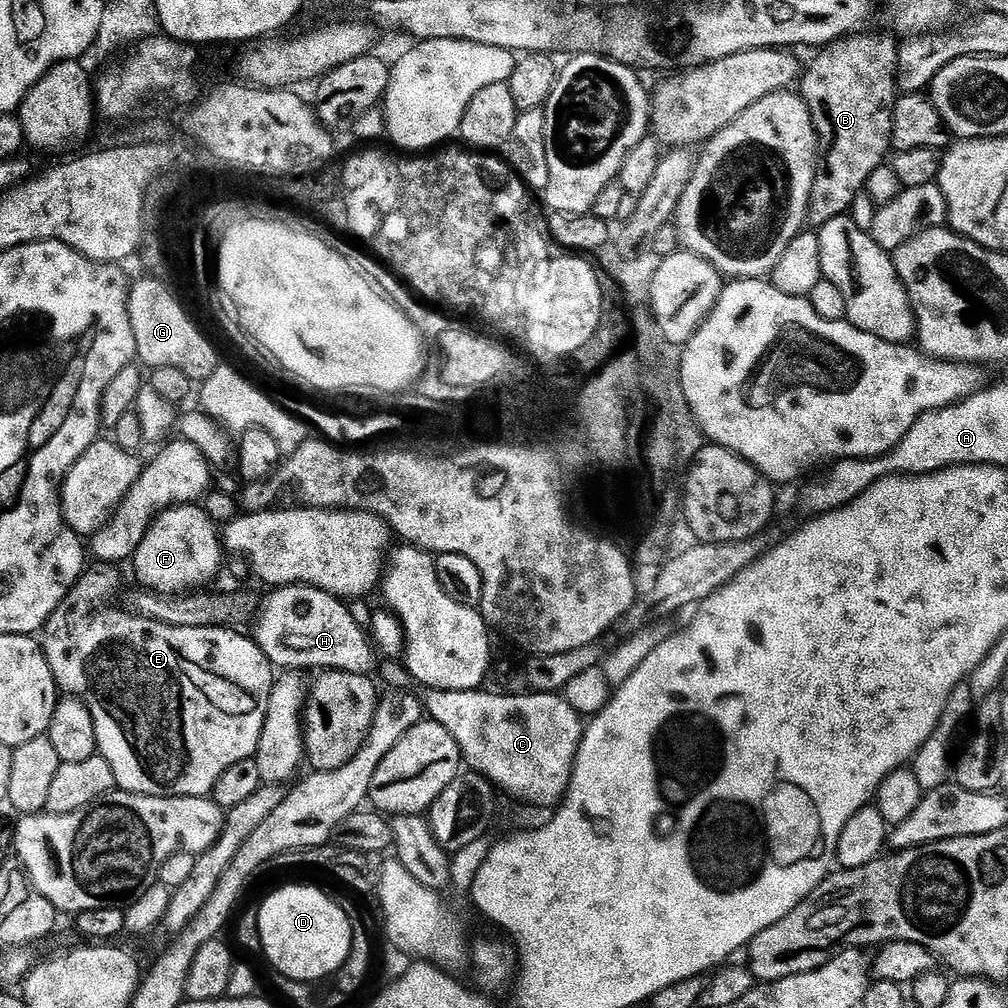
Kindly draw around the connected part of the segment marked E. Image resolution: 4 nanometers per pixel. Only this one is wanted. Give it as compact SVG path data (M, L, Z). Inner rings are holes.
M106 563L96 567L100 568L89 567L85 571L58 611L49 618L42 632L44 656L56 679L57 689L69 697L80 700L90 710L94 722L97 753L106 762L110 762L110 770L114 770L116 788L119 791L133 792L139 796L208 796L214 790L218 778L222 778L222 774L226 774L226 770L230 770L234 762L255 757L272 697L274 667L253 637L248 634L243 636L244 632L235 627L176 628L174 625L164 624L136 612L135 616L132 612L115 612L112 608L100 608L107 600L115 598L116 591L120 588L121 569Z

